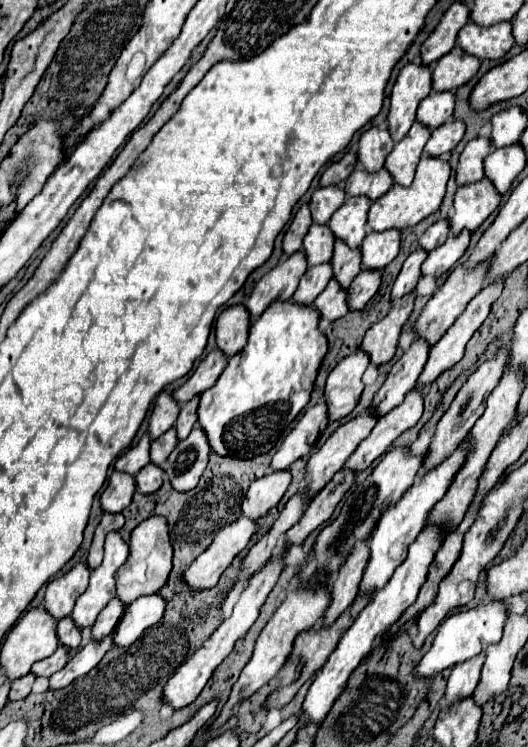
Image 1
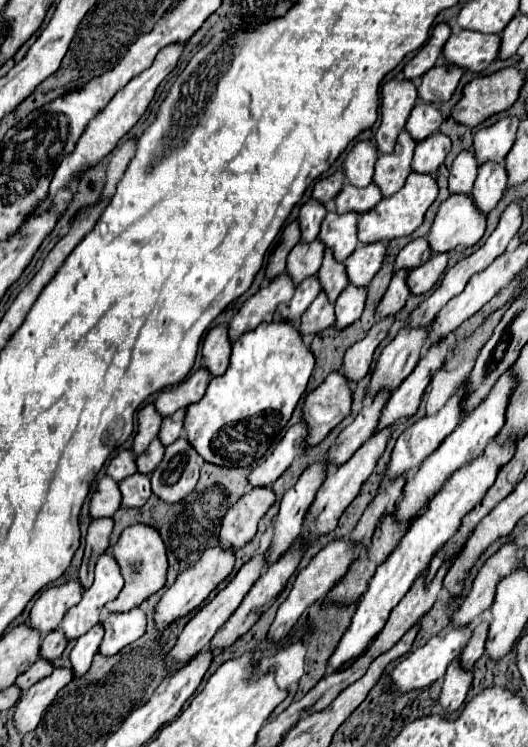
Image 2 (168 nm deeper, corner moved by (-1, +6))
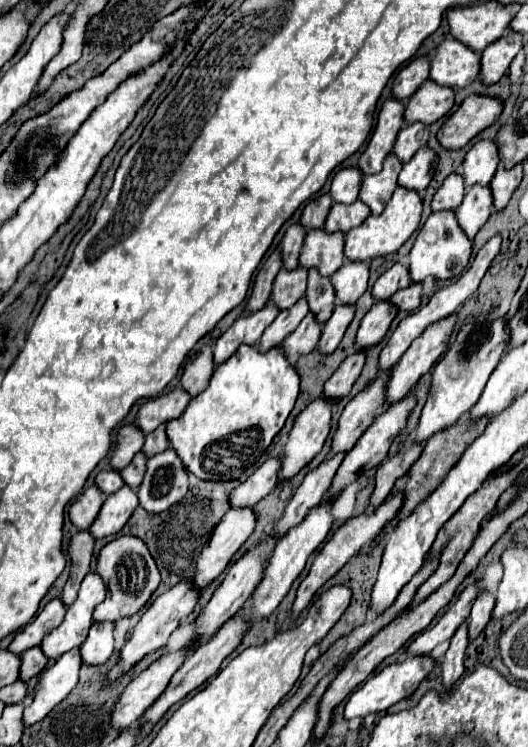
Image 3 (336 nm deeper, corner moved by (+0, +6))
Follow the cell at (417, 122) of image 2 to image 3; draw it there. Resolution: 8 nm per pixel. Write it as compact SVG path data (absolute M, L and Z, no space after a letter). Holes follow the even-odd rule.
M416 122L416 126L406 126L400 130L392 154L400 162L408 162L416 154L416 150L426 146L426 140L428 140L428 126L422 126L420 122Z

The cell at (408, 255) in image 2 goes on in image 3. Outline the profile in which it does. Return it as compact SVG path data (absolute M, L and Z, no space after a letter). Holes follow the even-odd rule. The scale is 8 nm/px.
M394 264L390 270L386 270L374 284L372 288L372 298L374 300L390 300L394 292L400 288L410 286L410 274L408 268L402 264Z

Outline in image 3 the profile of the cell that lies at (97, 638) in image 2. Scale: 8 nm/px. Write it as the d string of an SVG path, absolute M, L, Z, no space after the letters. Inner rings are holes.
M74 648L62 654L40 674L40 680L34 688L34 700L24 708L24 726L32 726L46 718L48 712L70 694L70 690L78 684L80 666L82 660L78 658L78 648Z

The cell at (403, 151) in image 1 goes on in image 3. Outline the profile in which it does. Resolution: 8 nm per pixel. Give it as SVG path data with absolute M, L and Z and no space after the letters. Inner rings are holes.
M388 154L384 160L384 166L378 174L366 176L362 180L362 188L358 194L358 200L364 202L372 214L380 214L386 208L386 202L390 200L392 192L396 190L396 178L398 170L402 170L402 162L394 158L394 154Z

